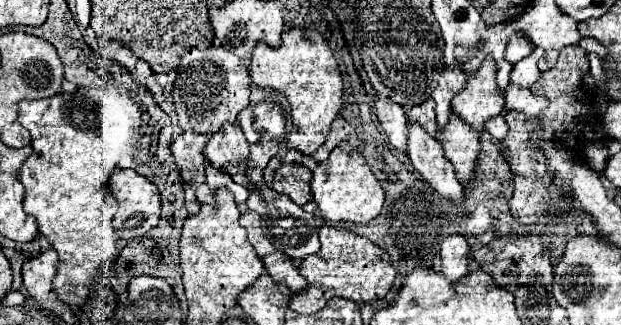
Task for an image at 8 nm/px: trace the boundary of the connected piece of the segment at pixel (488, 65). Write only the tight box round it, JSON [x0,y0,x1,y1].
[451,58,505,134]

